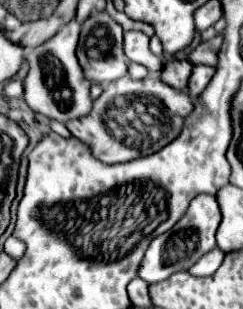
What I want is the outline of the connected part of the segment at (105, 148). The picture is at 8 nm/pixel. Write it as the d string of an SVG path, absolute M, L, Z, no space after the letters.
M124 76L108 84L100 98L94 100L94 108L88 116L70 120L66 126L74 138L88 144L92 154L106 164L130 162L134 158L150 156L170 144L182 132L184 118L194 110L188 92L180 92L164 84L160 78L132 80Z

